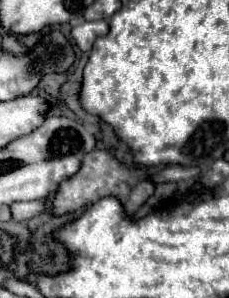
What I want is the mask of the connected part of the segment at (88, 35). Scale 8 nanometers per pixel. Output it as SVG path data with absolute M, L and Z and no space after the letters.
M99 19L99 21L85 21L85 23L81 23L81 25L71 29L71 37L77 41L79 49L85 51L85 53L91 51L91 47L93 47L97 37L107 35L107 33L109 33L109 25L103 19Z

